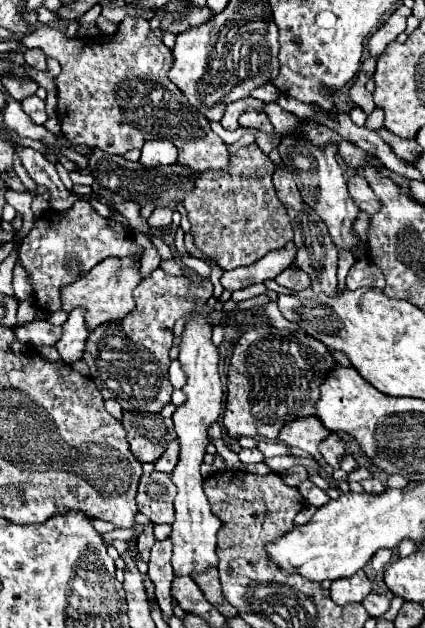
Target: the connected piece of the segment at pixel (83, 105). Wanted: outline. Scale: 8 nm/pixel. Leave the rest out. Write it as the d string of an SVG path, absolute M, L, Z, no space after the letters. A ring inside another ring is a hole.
M124 17L120 31L114 35L96 37L66 37L64 31L38 25L32 33L22 35L24 47L40 47L46 57L58 59L62 73L58 75L58 119L62 123L62 133L68 137L70 145L100 147L112 155L124 155L126 151L140 149L148 139L168 139L178 147L178 163L202 173L208 169L226 171L230 165L228 145L212 133L208 119L194 109L184 93L168 79L168 71L174 63L172 49L168 49L162 39L150 29L148 21L142 17Z

